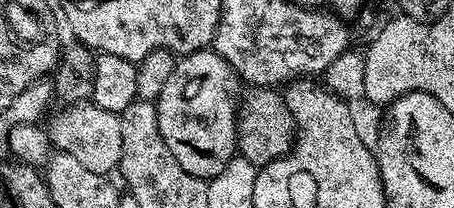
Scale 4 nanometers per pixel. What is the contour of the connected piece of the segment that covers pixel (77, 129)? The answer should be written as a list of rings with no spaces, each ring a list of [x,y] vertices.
[[[92,102],[70,103],[53,115],[47,131],[50,145],[69,154],[90,172],[108,175],[120,165],[122,156],[122,126],[120,117]]]

